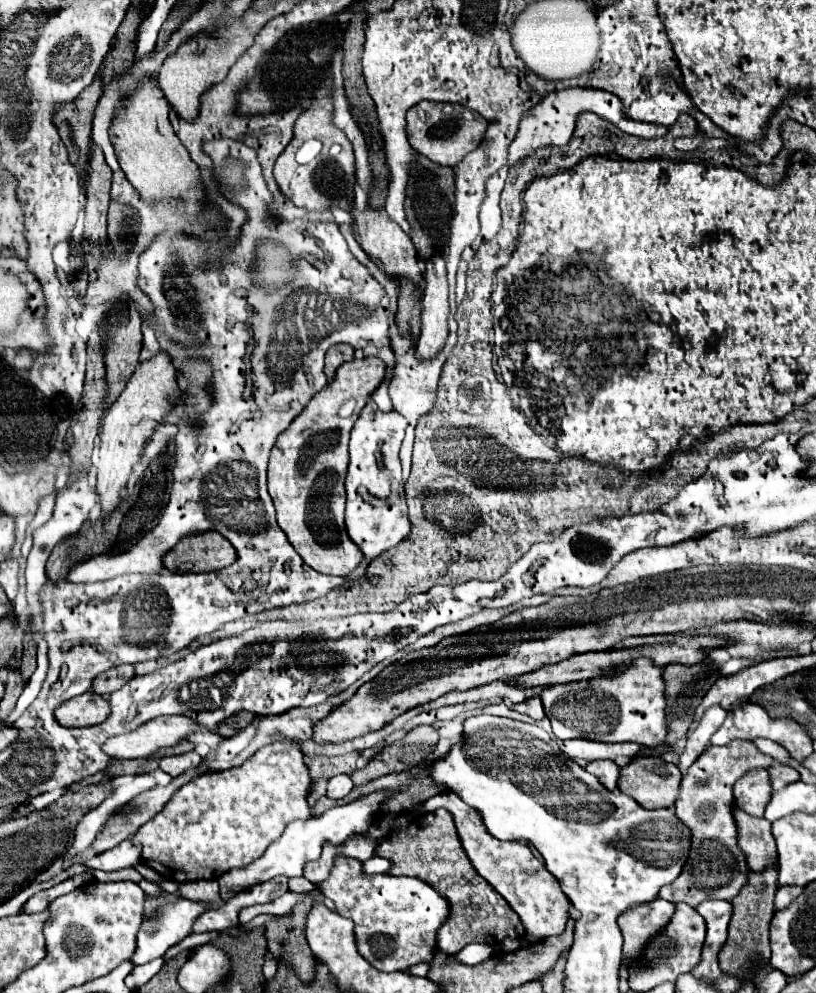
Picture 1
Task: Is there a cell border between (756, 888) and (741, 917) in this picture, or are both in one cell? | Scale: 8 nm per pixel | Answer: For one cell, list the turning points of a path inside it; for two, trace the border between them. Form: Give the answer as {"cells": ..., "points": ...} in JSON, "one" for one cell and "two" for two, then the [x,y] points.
{"cells":"one","points":[[743,909]]}

